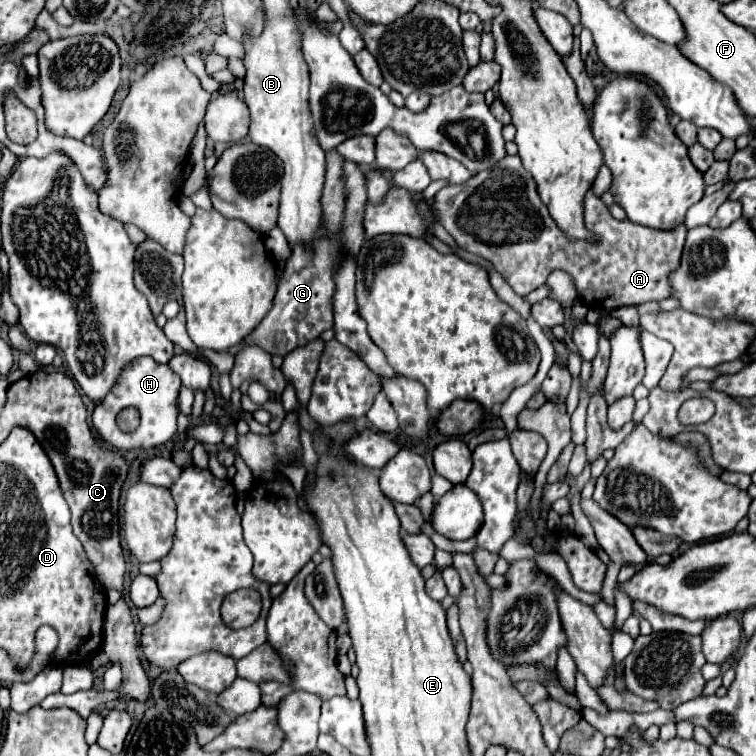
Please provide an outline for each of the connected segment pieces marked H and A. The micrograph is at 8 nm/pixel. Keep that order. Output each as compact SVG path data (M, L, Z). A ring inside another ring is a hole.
M138 357L130 361L118 381L110 389L110 393L96 405L92 421L96 431L102 435L106 443L118 449L150 449L168 443L176 435L176 419L178 419L178 393L182 383L178 381L178 373L174 373L168 365L154 361L152 357ZM124 407L136 407L140 411L140 425L132 433L124 433L116 425L116 415Z
M506 155L498 161L494 171L496 173L482 171L462 185L446 185L434 197L434 207L440 223L454 237L458 247L490 261L514 293L524 297L542 287L552 271L560 269L572 277L582 303L600 311L670 297L666 273L678 267L678 255L686 239L686 227L682 223L674 229L652 229L632 221L618 221L610 215L602 199L588 191L584 221L586 227L600 237L600 243L570 243L554 225L546 205L536 193L532 175L522 167L518 155Z

